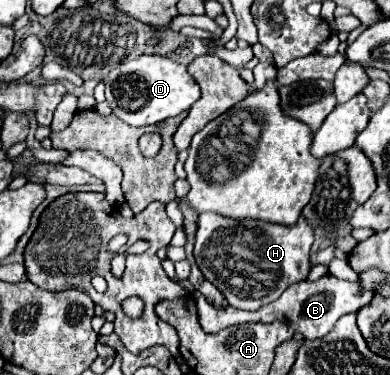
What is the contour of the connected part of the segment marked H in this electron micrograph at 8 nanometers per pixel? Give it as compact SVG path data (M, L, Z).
M200 214L196 222L194 260L208 282L212 282L230 306L260 310L276 300L290 284L308 278L314 228L300 218L294 226L268 224L260 220L224 220L216 214Z

